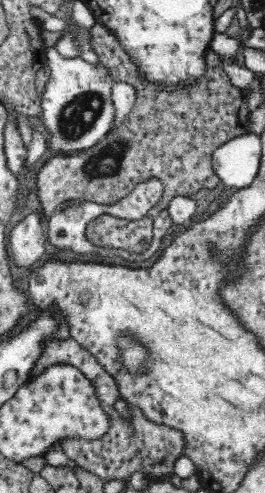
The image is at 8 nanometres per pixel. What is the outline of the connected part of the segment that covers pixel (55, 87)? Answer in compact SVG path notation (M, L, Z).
M55 50L48 51L46 63L51 69L49 80L39 103L39 129L44 133L47 147L55 151L56 156L74 156L82 154L98 145L106 138L113 119L110 91L112 81L107 73L97 71L85 60L63 59Z

